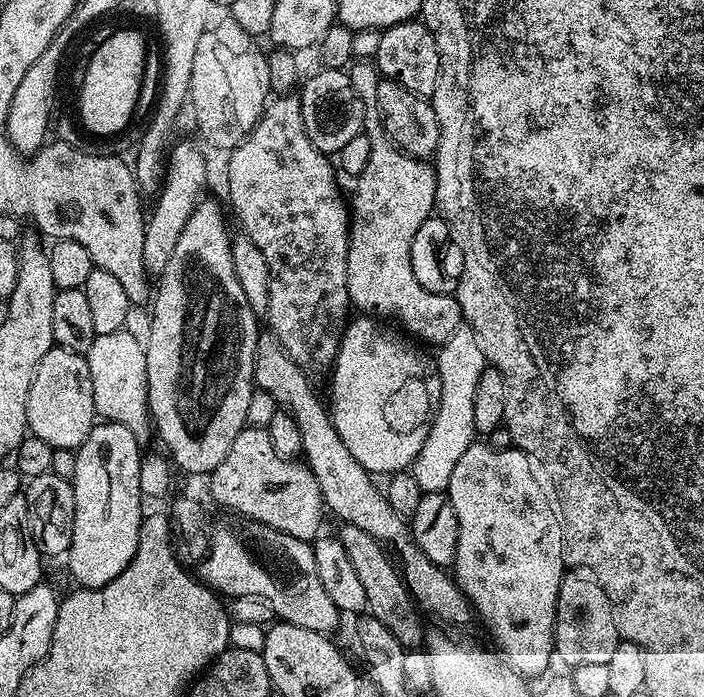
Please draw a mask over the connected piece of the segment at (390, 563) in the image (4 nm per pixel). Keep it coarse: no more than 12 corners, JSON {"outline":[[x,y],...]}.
{"outline":[[341,523],[338,538],[378,618],[405,650],[425,621],[385,545]]}

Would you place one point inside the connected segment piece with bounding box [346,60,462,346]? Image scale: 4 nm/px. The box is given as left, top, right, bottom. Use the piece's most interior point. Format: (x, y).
(396, 193)

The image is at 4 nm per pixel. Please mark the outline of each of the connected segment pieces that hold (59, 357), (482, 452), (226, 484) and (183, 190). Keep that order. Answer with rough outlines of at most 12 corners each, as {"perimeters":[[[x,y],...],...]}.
{"perimeters":[[[54,346],[35,368],[29,433],[77,449],[96,423],[83,353]],[[473,442],[451,575],[520,676],[554,660],[562,526],[534,465]],[[245,426],[212,496],[254,524],[315,541],[314,474]],[[201,145],[167,153],[144,225],[142,262],[164,273],[186,218],[205,195]]]}

